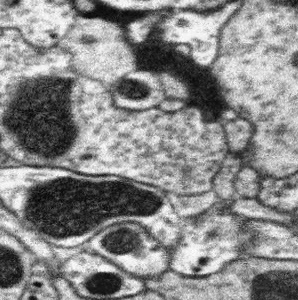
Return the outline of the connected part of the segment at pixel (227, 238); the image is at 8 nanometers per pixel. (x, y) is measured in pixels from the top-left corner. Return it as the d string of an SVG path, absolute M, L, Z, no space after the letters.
M214 206L211 212L206 212L193 217L185 219L185 226L183 226L181 242L178 248L169 260L169 268L183 276L189 278L201 278L219 272L226 264L233 262L243 255L240 252L240 246L250 240L250 234L240 230L240 226L245 218L233 216L226 211L226 206Z

